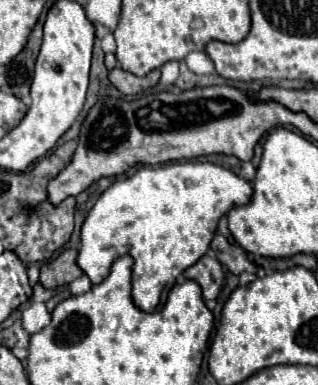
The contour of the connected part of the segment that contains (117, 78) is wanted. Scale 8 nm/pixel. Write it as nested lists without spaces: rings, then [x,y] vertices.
[[[122,68],[110,70],[110,82],[122,92],[122,94],[140,94],[148,88],[154,88],[160,80],[160,70],[152,70],[146,76],[134,76]]]

